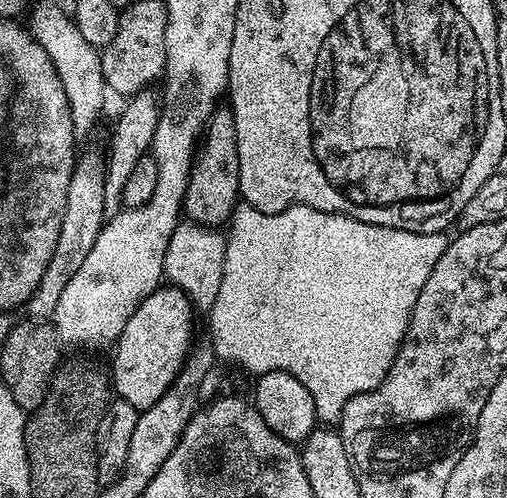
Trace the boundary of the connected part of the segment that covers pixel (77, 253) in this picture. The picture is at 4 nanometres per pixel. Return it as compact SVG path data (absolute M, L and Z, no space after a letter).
M90 151L77 158L74 172L68 181L68 197L64 205L64 221L60 225L60 238L56 240L56 249L52 253L52 261L48 261L48 269L44 269L44 275L36 285L32 297L24 304L29 318L34 321L46 321L53 316L56 309L56 301L60 301L60 293L68 281L79 271L80 265L84 265L88 253L92 253L92 245L96 245L96 237L102 232L104 224L104 159L96 152Z

